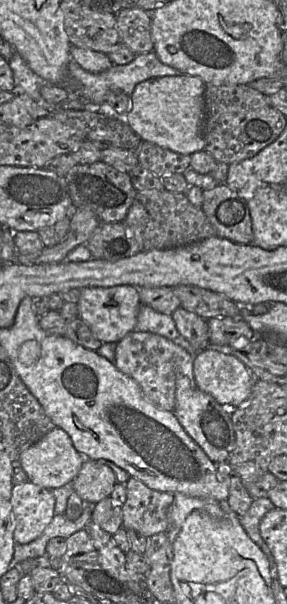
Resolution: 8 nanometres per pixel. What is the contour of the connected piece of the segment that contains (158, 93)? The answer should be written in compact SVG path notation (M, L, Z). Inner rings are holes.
M185 74L142 81L130 95L131 107L124 115L125 121L143 141L186 155L202 151L205 148L206 88L200 77Z

